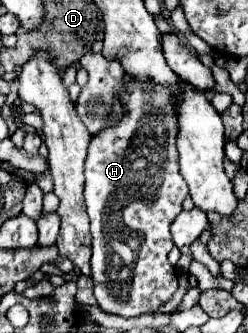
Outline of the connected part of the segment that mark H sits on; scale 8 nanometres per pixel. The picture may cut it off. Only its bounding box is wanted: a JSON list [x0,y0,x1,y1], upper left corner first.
[85,75,189,317]

